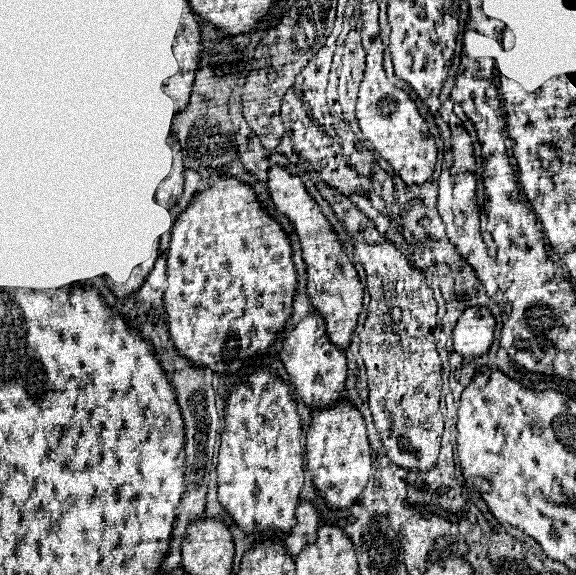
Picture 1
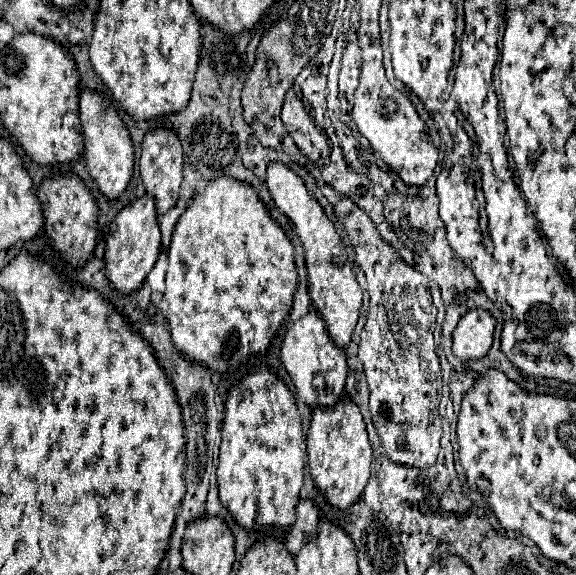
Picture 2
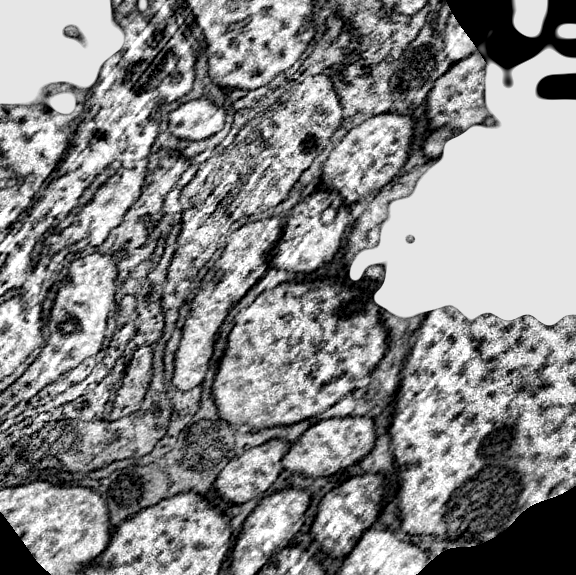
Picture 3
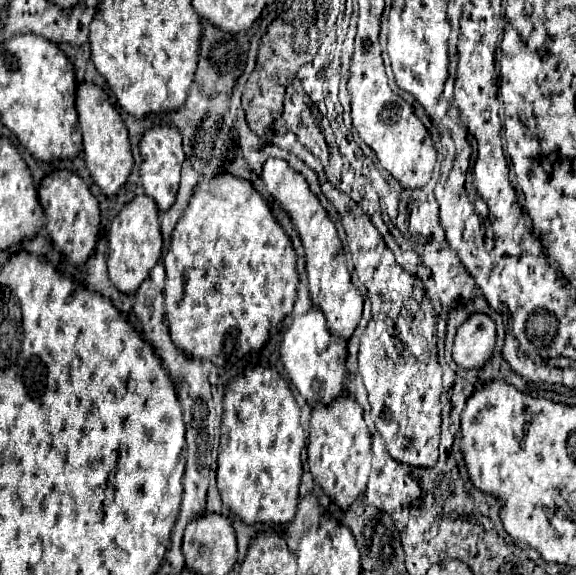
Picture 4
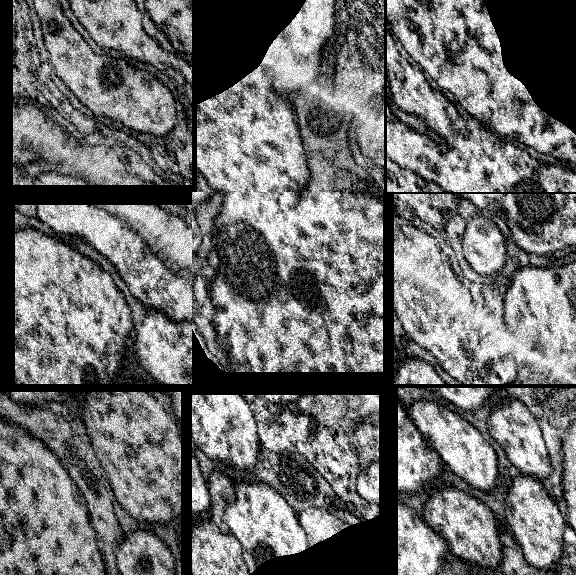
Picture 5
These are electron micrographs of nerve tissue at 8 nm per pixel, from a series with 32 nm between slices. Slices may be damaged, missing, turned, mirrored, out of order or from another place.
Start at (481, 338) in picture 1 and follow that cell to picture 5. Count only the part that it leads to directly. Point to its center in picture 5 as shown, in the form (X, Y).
(484, 248)

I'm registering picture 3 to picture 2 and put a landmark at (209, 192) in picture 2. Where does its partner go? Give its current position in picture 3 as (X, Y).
(243, 418)

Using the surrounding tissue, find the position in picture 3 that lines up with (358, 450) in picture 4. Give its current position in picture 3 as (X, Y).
(356, 142)

